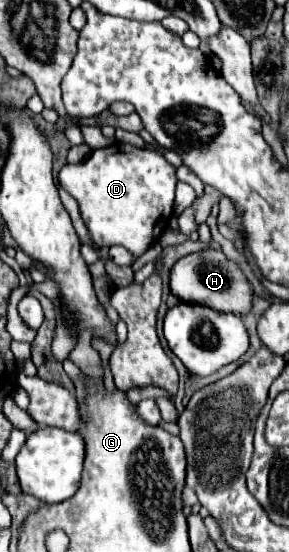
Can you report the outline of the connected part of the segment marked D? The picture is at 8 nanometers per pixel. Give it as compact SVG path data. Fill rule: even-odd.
M115 142L109 148L93 150L81 164L63 166L59 184L77 200L89 238L97 248L119 244L139 258L159 240L173 216L177 184L175 166L171 166L157 150Z

